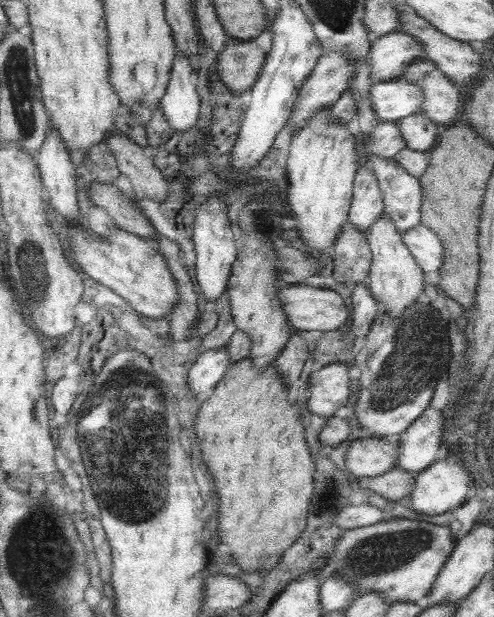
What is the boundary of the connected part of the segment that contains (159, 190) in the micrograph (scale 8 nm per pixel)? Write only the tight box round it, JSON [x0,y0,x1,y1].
[104,131,166,203]

